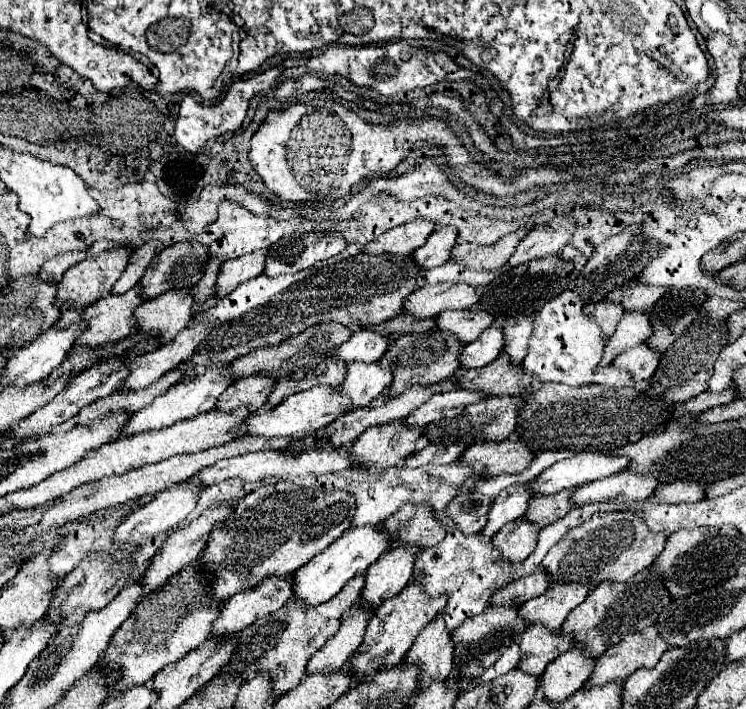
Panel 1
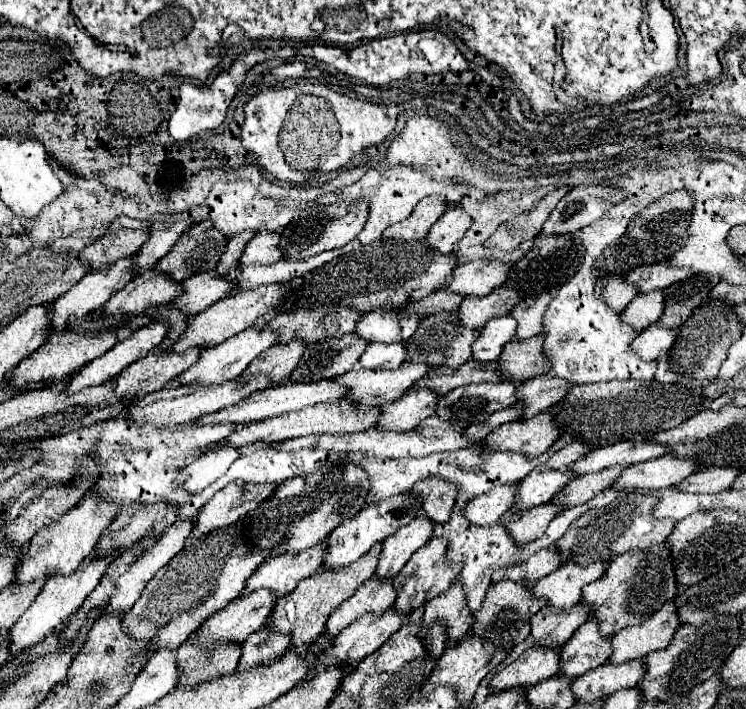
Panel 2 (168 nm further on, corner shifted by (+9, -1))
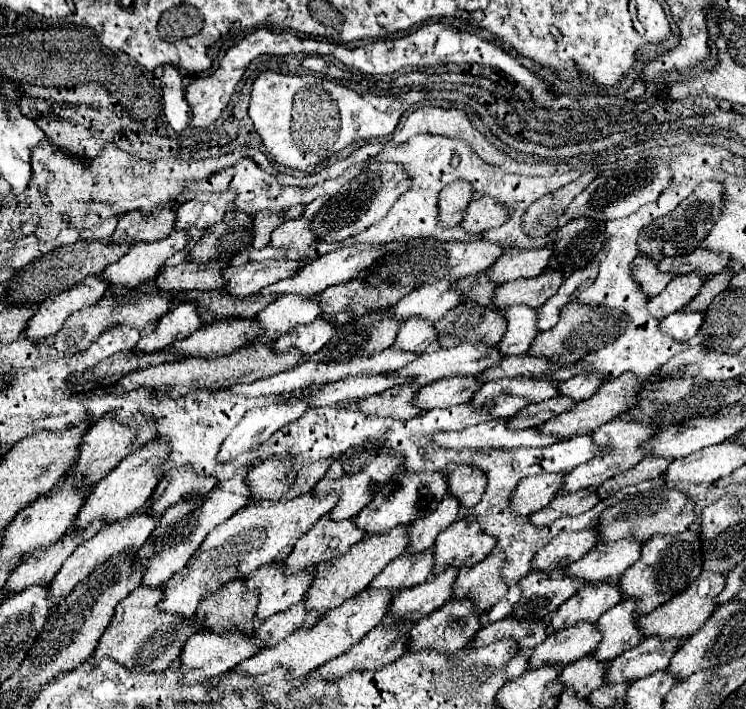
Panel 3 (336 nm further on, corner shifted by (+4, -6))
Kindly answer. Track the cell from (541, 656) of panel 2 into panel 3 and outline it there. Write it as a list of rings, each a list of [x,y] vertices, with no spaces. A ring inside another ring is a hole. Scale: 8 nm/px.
[[[577,623],[575,627],[551,633],[541,645],[537,645],[529,657],[529,667],[539,669],[543,665],[551,667],[565,667],[585,655],[589,655],[601,635],[595,625],[591,623]]]

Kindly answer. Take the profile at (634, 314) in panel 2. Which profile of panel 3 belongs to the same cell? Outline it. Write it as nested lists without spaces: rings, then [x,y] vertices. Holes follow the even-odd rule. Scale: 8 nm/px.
[[[699,273],[675,277],[659,295],[649,299],[647,303],[649,313],[657,319],[663,319],[665,315],[671,315],[673,311],[683,309],[699,293],[699,287],[703,285],[703,281],[705,277],[701,277]]]

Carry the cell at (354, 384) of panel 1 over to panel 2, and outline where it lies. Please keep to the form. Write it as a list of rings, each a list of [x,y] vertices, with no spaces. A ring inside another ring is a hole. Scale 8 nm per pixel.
[[[372,342],[366,352],[360,358],[362,368],[376,370],[380,366],[396,368],[406,360],[406,344],[404,342],[390,342],[390,344],[380,344]]]

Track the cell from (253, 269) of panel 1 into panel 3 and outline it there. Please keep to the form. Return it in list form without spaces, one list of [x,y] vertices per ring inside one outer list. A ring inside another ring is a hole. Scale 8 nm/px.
[[[291,219],[281,223],[271,235],[271,247],[295,247],[299,253],[305,253],[313,245],[311,221],[309,219]]]

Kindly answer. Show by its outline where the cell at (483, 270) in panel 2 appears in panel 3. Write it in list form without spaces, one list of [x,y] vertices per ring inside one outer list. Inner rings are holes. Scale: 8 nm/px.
[[[549,247],[533,249],[533,251],[521,251],[521,249],[507,249],[493,267],[487,269],[487,279],[495,285],[503,285],[515,279],[525,277],[537,277],[551,257]]]

